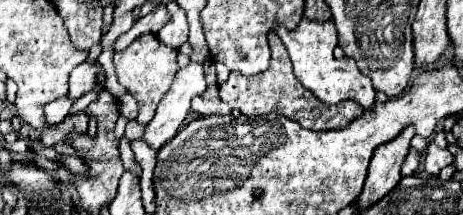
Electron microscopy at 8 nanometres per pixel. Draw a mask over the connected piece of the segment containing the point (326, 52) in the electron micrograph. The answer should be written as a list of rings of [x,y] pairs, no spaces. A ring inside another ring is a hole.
[[[302,16],[302,20],[298,22],[296,30],[286,30],[284,26],[274,26],[274,32],[280,36],[280,40],[284,42],[292,66],[294,66],[294,74],[296,78],[302,82],[304,88],[308,88],[316,98],[320,98],[324,104],[334,104],[340,100],[356,100],[360,102],[360,106],[364,106],[366,110],[374,106],[374,86],[370,82],[368,76],[364,76],[354,60],[336,60],[332,50],[338,44],[338,36],[336,36],[336,28],[332,20],[308,20]]]

